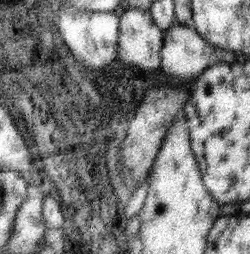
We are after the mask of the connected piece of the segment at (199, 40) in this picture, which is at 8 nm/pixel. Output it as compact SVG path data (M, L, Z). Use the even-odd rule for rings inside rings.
M177 23L165 31L160 69L179 78L181 84L193 84L210 67L213 50L215 47L193 26Z

